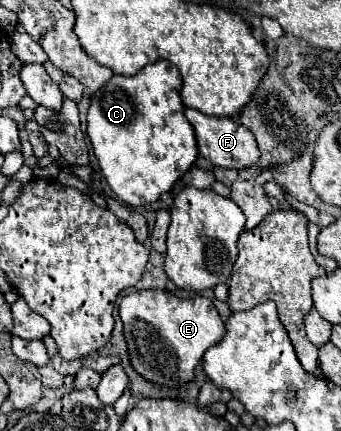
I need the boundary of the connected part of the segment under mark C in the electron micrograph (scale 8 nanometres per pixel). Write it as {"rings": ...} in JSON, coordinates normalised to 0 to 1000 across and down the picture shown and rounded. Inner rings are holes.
{"rings":[[[466,139],[431,148],[396,176],[337,172],[302,204],[290,204],[267,223],[267,251],[255,265],[255,311],[267,320],[279,362],[290,371],[296,399],[326,432],[326,441],[378,478],[419,478],[455,469],[478,445],[496,445],[507,427],[554,399],[584,348],[566,292],[543,278],[543,246],[531,232],[531,172],[525,162],[490,144]]]}

